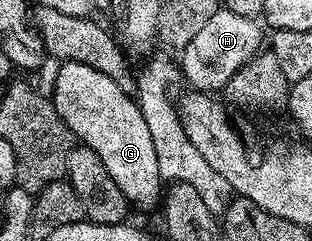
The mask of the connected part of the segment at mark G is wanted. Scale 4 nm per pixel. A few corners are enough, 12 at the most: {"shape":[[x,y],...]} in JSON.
{"shape":[[63,62],[50,96],[136,208],[162,178],[132,93]]}

